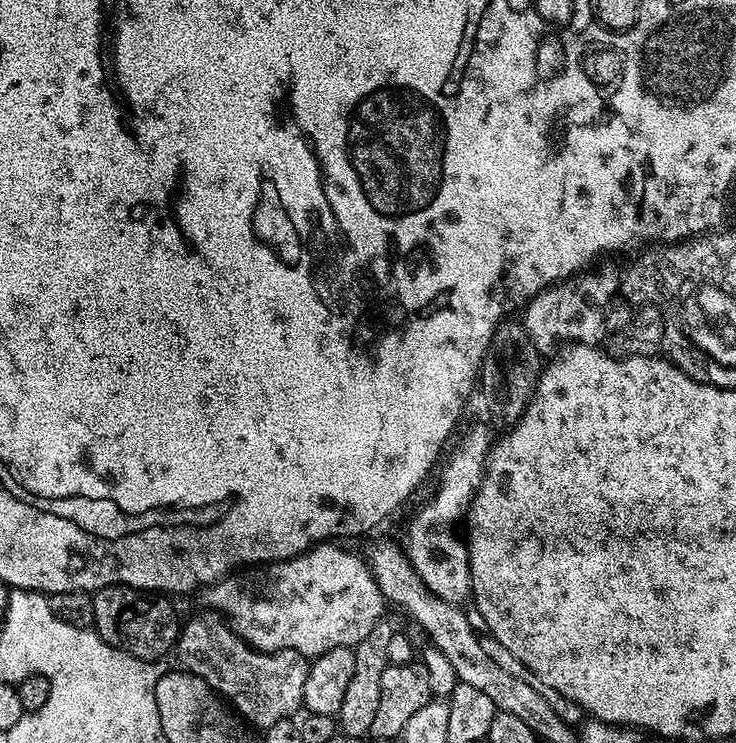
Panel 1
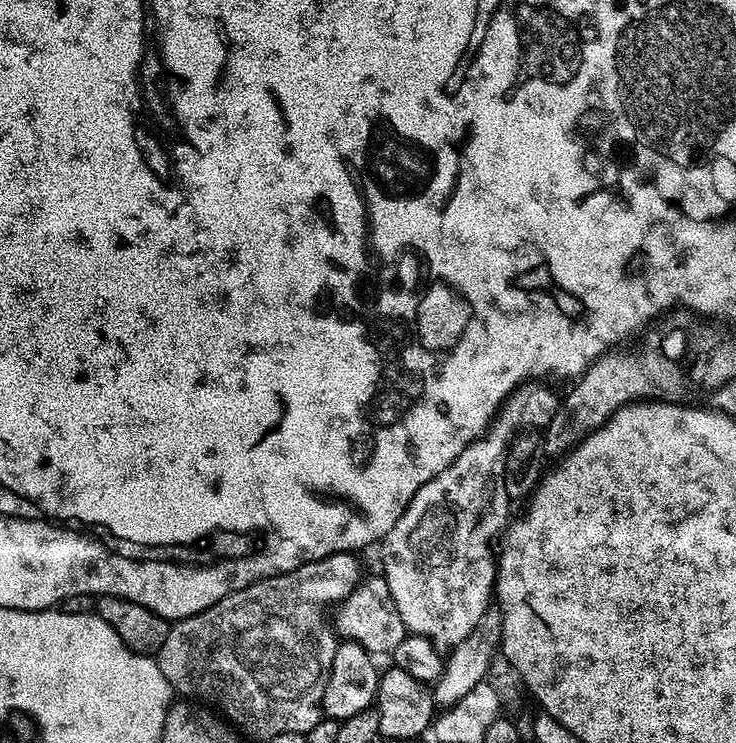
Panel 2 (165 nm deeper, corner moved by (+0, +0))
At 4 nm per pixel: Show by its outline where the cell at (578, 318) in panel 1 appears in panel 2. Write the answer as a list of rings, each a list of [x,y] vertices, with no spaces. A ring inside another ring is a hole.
[[[524,382],[509,393],[484,432],[468,444],[442,474],[430,478],[430,482],[420,487],[398,522],[394,522],[384,539],[379,541],[380,560],[384,563],[382,575],[390,586],[390,598],[394,598],[394,606],[398,606],[405,629],[424,636],[435,648],[450,650],[458,646],[458,642],[478,626],[478,618],[482,618],[493,599],[497,557],[492,539],[496,535],[497,539],[510,523],[510,501],[504,485],[504,455],[513,435],[520,431],[525,421],[532,426],[546,426],[560,408],[561,397],[536,383],[540,382]]]

